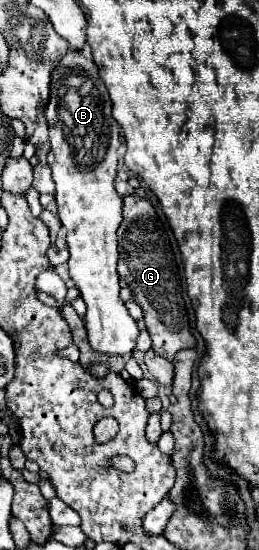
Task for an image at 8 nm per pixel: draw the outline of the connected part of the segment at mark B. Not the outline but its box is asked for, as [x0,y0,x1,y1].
[45,51,139,355]

